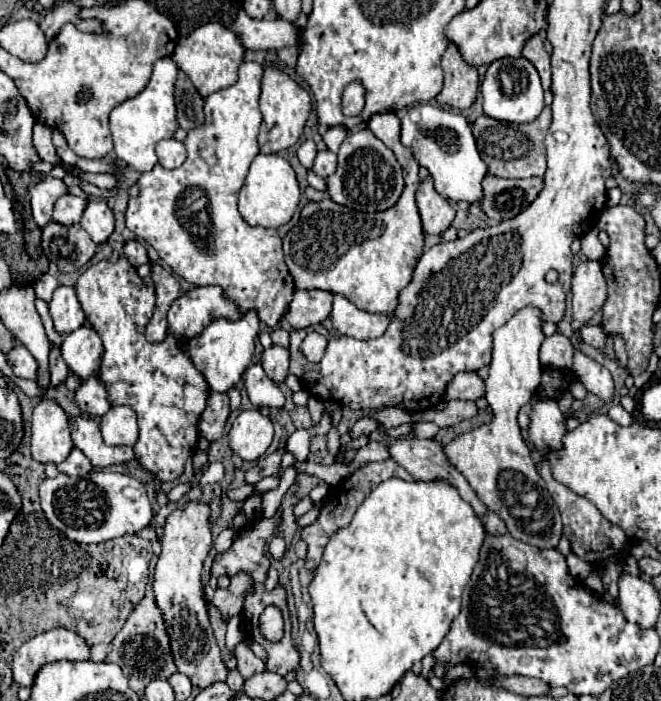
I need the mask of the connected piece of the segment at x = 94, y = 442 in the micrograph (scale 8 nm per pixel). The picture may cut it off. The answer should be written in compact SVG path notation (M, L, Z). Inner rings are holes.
M86 414L70 418L70 428L74 446L80 448L96 468L124 464L134 458L130 446L106 446L100 436L100 424Z

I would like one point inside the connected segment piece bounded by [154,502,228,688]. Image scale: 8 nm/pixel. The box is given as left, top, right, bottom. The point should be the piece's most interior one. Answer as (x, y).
(186, 540)

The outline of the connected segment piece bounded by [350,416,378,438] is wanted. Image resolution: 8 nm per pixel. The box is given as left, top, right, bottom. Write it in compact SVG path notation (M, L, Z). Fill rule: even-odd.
M362 416L362 418L354 424L354 428L352 428L350 434L352 434L354 438L358 438L360 434L366 434L366 436L368 436L376 426L378 426L378 422L376 422L374 418L370 418L370 416Z

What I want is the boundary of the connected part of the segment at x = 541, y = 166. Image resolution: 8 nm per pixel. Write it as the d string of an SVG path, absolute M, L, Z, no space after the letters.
M544 108L542 114L530 124L510 124L498 122L488 116L480 116L474 124L474 138L480 150L482 160L488 166L488 174L500 178L532 178L544 176L546 172L546 150L544 150L544 136L550 128L550 108Z

